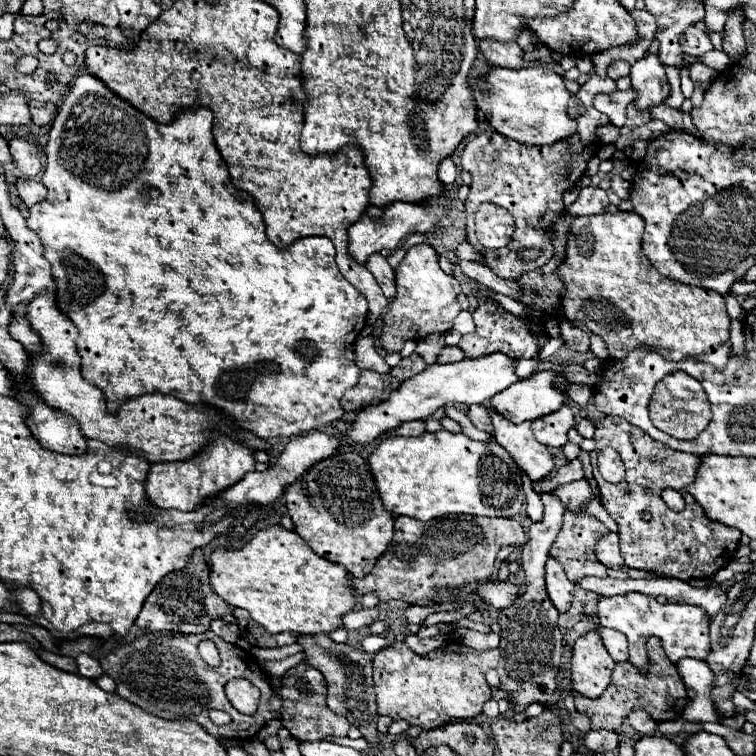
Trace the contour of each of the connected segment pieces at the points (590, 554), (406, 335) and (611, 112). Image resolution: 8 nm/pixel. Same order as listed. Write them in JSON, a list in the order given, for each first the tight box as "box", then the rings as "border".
[{"box":[550,508,608,583],"border":[[[584,508],[578,510],[578,512],[564,512],[564,524],[562,524],[562,530],[560,534],[556,536],[556,542],[550,550],[552,556],[558,558],[558,562],[564,566],[568,579],[576,583],[579,579],[585,576],[598,576],[598,578],[606,578],[608,574],[608,566],[604,566],[598,558],[596,558],[596,542],[602,538],[602,536],[608,536],[608,528],[598,520],[594,518],[592,514],[588,514]]]},{"box":[380,244,462,352],"border":[[[430,244],[412,246],[396,270],[396,298],[384,314],[380,344],[386,352],[400,352],[406,340],[420,340],[434,332],[448,332],[456,314],[462,310],[456,296],[460,284],[438,264],[438,254]]]},{"box":[594,88,638,128],"border":[[[634,88],[624,90],[624,92],[614,92],[614,94],[610,96],[610,102],[608,102],[608,96],[606,96],[606,94],[598,94],[598,96],[594,98],[594,106],[596,106],[596,109],[600,110],[600,112],[604,112],[614,126],[622,128],[627,120],[627,106],[630,102],[636,100],[636,96],[638,96],[638,94],[634,92]]]}]

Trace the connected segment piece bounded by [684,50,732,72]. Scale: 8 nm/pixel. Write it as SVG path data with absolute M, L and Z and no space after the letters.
M712 50L712 52L708 52L708 54L704 54L704 56L690 56L690 54L686 54L686 60L684 60L684 64L686 62L696 62L696 60L700 60L700 62L706 62L710 68L716 68L718 72L722 72L722 70L726 70L728 66L730 66L730 56L724 52L724 50Z

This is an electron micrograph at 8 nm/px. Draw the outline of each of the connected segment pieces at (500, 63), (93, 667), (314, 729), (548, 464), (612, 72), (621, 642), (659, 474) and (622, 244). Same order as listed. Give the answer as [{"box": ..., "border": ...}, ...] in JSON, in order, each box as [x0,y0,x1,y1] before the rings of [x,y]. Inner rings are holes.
[{"box":[480,40,524,68],"border":[[[480,40],[480,50],[490,68],[522,68],[524,66],[524,52],[514,44],[494,44],[494,40]]]},{"box":[76,654,104,680],"border":[[[80,654],[78,660],[76,660],[76,664],[78,664],[78,672],[80,672],[82,676],[90,678],[90,680],[96,680],[96,678],[100,678],[100,676],[104,674],[102,668],[100,668],[100,662],[94,660],[94,658],[88,656],[88,654]]]},{"box":[280,662,350,742],"border":[[[300,662],[294,668],[290,668],[284,676],[282,676],[282,688],[280,688],[280,696],[284,698],[286,706],[292,712],[292,724],[290,724],[290,732],[296,740],[310,740],[316,742],[326,734],[332,736],[346,736],[350,722],[344,720],[340,714],[332,712],[326,704],[326,680],[322,676],[320,670],[312,668],[308,662]]]},{"box":[490,408,554,482],"border":[[[492,408],[490,418],[494,424],[494,440],[510,452],[520,470],[526,472],[534,482],[546,478],[554,468],[554,460],[548,448],[534,438],[530,422],[514,424]]]},{"box":[608,60,630,80],"border":[[[616,60],[616,62],[612,62],[612,66],[608,68],[608,76],[610,76],[612,80],[618,80],[618,78],[628,76],[628,74],[630,74],[630,64],[624,62],[624,60]]]},{"box":[600,628,628,662],"border":[[[600,628],[602,640],[610,652],[610,656],[616,662],[628,662],[628,640],[622,632],[612,630],[612,628]]]},{"box":[594,416,742,580],"border":[[[604,416],[596,426],[594,440],[596,450],[602,450],[606,446],[614,448],[622,456],[622,462],[626,466],[626,478],[618,484],[606,482],[600,476],[598,466],[594,466],[594,478],[598,480],[602,506],[620,526],[620,550],[628,568],[652,570],[658,576],[690,580],[710,578],[734,560],[734,552],[740,544],[742,532],[738,528],[710,520],[704,514],[704,508],[686,490],[694,482],[702,458],[666,448],[664,444],[656,442],[638,426],[622,420],[620,416]],[[666,488],[672,488],[682,494],[686,502],[686,508],[682,512],[674,512],[664,504],[660,494]],[[644,510],[650,510],[652,514],[648,522],[640,518]]]},{"box":[558,212,732,370],"border":[[[604,212],[598,216],[576,218],[572,222],[566,258],[558,268],[566,284],[566,296],[562,302],[566,318],[598,334],[606,342],[614,360],[624,360],[628,352],[642,348],[654,350],[666,360],[680,362],[684,358],[696,358],[712,364],[716,370],[724,370],[732,352],[732,344],[728,340],[732,320],[726,312],[724,296],[714,290],[678,284],[660,276],[642,252],[642,232],[644,220],[636,212]]]}]

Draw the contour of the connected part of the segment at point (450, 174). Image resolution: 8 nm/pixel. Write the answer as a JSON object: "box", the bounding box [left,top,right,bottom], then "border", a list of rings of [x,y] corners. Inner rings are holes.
{"box":[438,156,460,184],"border":[[[446,156],[438,168],[438,178],[442,184],[452,184],[452,182],[456,182],[458,172],[460,172],[460,166],[454,162],[452,156]]]}

